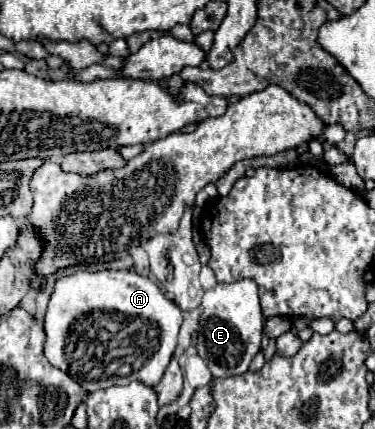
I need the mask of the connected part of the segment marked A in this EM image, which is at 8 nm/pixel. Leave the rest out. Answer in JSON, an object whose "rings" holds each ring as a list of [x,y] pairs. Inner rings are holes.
{"rings":[[[78,270],[54,282],[54,290],[44,314],[44,332],[46,332],[44,356],[52,366],[70,374],[70,378],[76,380],[86,392],[102,390],[112,384],[126,384],[130,380],[138,380],[144,386],[156,386],[176,350],[180,324],[182,324],[180,308],[172,300],[168,300],[150,278],[140,276],[134,270],[100,270],[100,272]],[[92,310],[116,312],[128,320],[128,326],[124,330],[126,334],[124,338],[120,338],[120,348],[126,350],[128,354],[114,362],[96,358],[96,362],[88,362],[84,370],[76,370],[76,366],[68,366],[68,362],[78,362],[80,354],[76,354],[76,350],[66,352],[70,326],[82,314],[88,314]],[[124,366],[130,366],[130,372],[126,376],[120,374],[120,368]]]}

